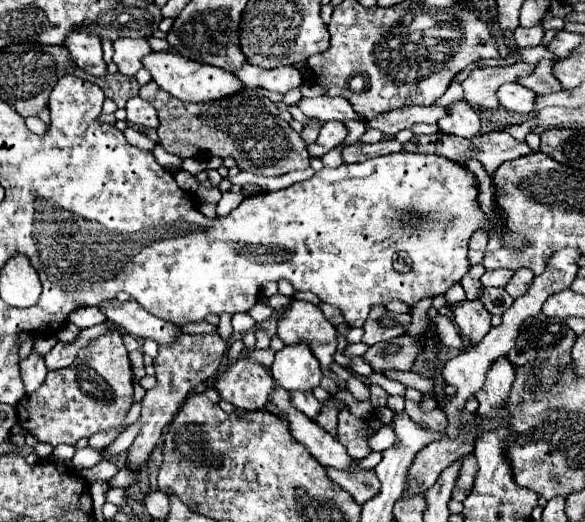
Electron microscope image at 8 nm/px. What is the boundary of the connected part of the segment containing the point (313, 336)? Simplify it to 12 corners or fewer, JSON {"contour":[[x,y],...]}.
{"contour":[[302,300],[278,318],[284,344],[308,344],[324,376],[338,348],[336,328]]}

